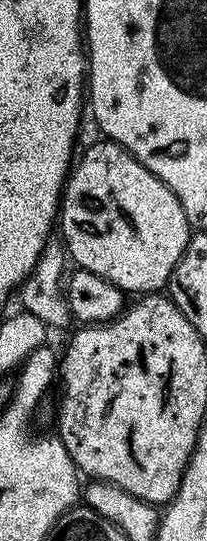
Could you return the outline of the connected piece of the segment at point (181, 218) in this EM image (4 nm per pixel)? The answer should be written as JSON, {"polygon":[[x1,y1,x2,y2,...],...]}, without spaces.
{"polygon":[[101,141,88,147,83,154,81,151,67,181,60,203,61,241,66,243,77,269,92,272,123,292,131,290,134,296,161,291,169,283,186,243,190,240,191,219,187,218,178,197,148,168,144,168,144,164,136,161,118,143]]}

